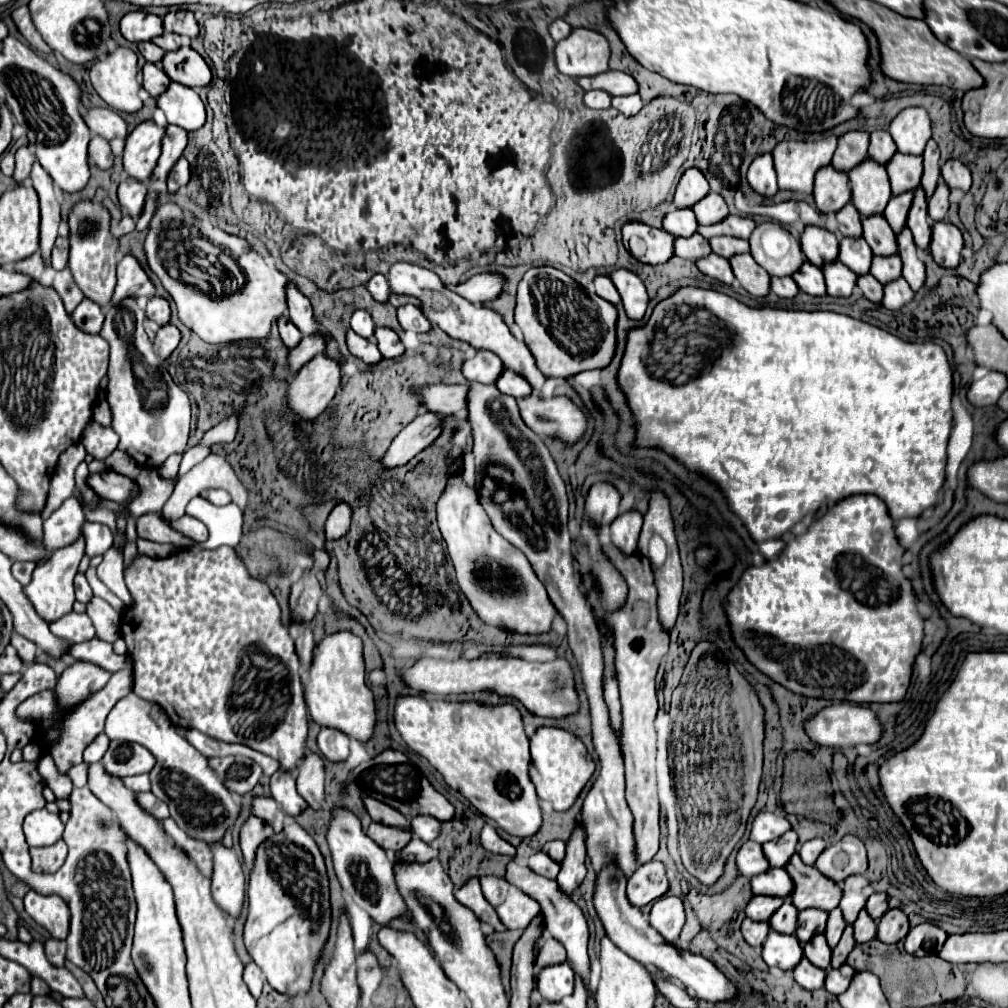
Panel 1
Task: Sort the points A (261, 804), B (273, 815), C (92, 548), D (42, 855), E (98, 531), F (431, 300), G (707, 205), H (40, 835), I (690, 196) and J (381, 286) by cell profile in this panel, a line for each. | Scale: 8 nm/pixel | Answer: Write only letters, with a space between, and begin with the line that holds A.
A B
C E
D
F
G
H
I
J

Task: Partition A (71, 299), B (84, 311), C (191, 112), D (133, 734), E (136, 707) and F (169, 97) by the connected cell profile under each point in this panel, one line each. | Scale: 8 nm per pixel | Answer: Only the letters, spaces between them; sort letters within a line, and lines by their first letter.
A
B
C F
D E

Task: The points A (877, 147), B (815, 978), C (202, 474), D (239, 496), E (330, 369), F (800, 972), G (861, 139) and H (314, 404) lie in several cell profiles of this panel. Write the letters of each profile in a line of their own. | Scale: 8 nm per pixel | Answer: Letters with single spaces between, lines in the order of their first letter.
A
B F
C D
E H
G

